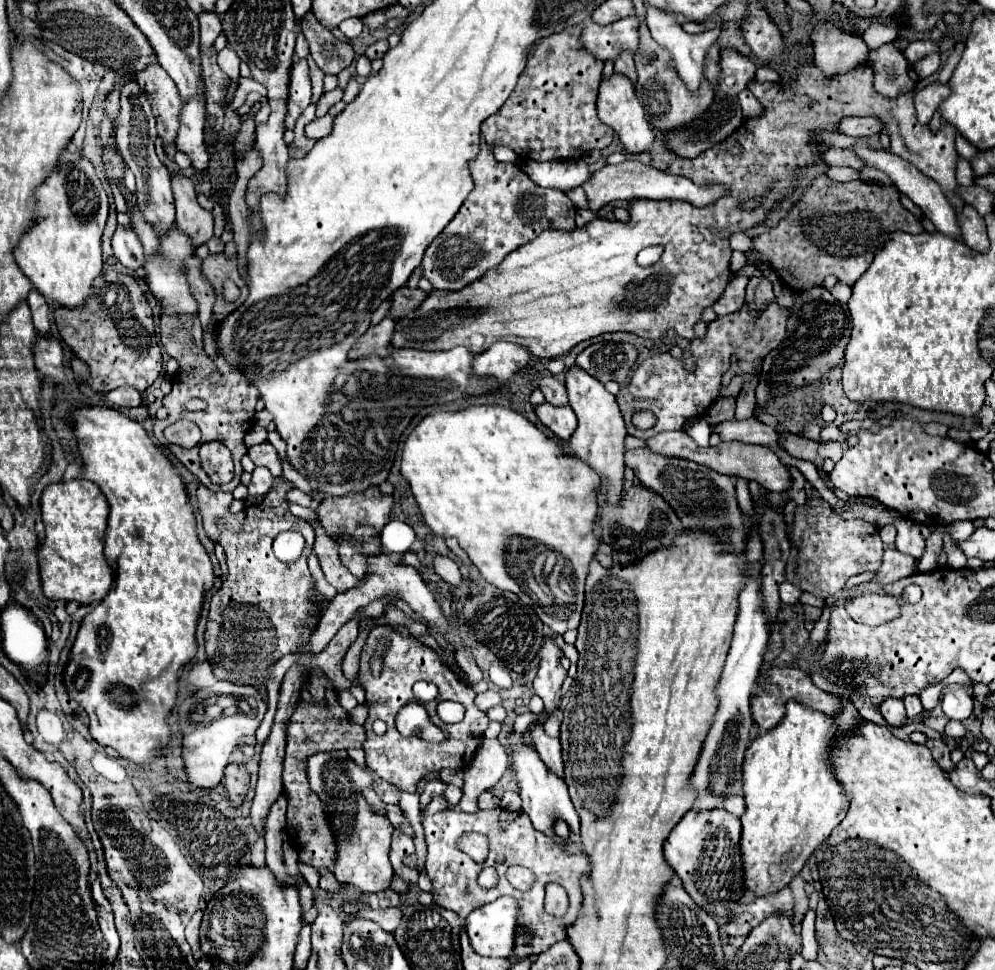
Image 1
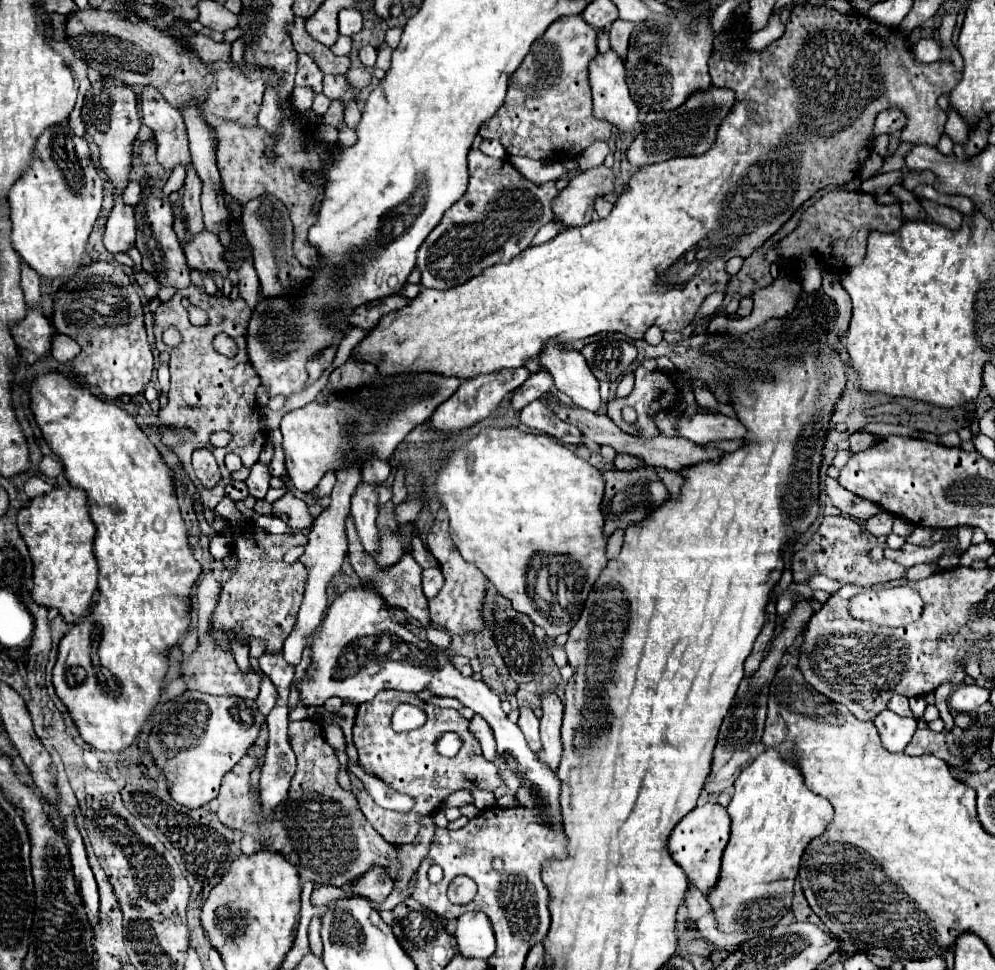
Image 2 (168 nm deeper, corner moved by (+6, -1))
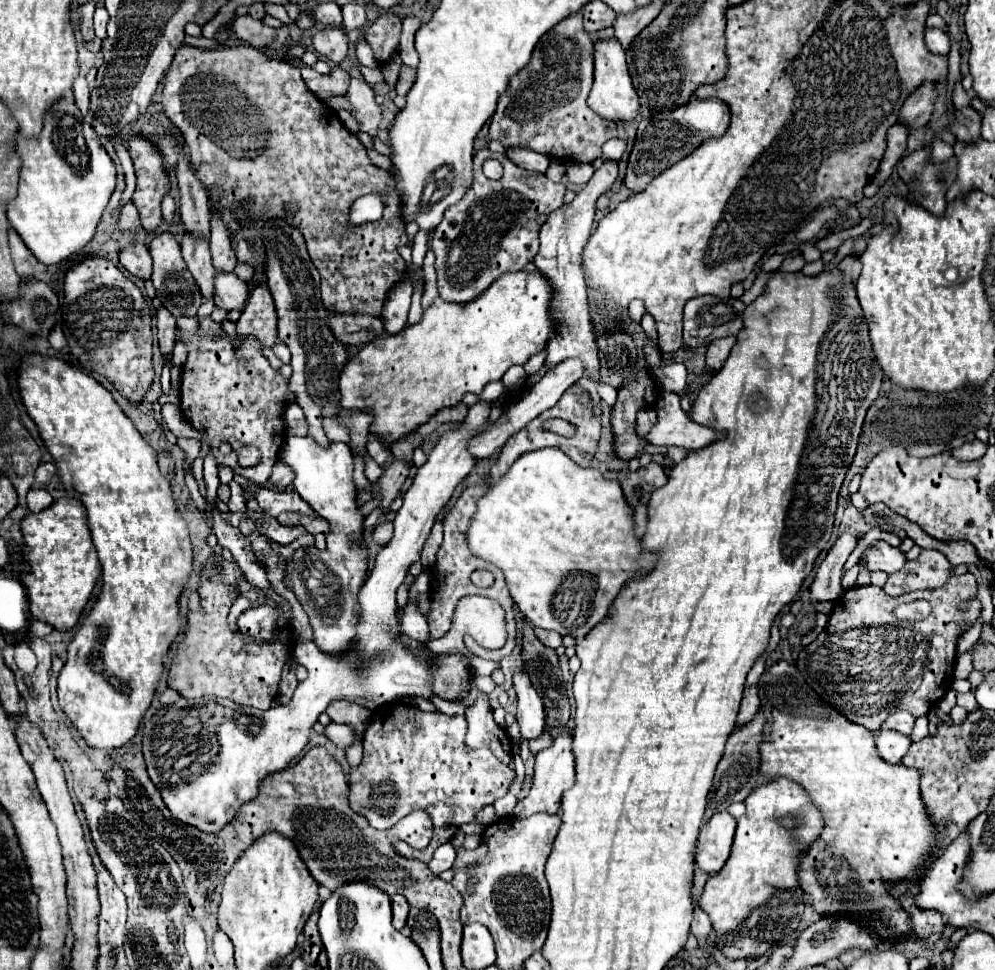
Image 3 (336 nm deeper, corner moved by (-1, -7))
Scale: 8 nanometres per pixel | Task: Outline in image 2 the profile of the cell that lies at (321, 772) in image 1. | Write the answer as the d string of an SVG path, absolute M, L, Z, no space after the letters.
M374 868L372 872L366 872L366 876L362 876L352 886L352 892L374 900L374 904L382 904L388 898L388 894L392 892L392 888L394 888L394 884L388 878L388 874L382 868Z

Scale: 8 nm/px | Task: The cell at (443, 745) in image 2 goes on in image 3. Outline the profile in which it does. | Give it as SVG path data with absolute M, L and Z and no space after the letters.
M485 698L477 700L471 708L465 712L469 730L465 736L465 744L469 748L489 748L501 762L511 762L511 738L507 736L507 730L495 724L493 710L485 702Z

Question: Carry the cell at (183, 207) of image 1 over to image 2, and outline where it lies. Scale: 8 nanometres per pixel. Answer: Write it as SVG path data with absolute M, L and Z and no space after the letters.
M202 230L198 236L194 236L192 242L184 244L184 254L188 260L188 266L192 270L200 272L218 272L224 278L228 276L228 260L226 260L226 250L220 244L216 234L210 234Z

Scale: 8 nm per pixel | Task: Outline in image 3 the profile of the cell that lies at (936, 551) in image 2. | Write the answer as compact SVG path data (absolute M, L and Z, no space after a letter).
M875 542L871 544L861 560L865 562L865 570L873 572L873 570L883 570L887 574L893 574L897 570L901 570L901 566L905 564L905 552L901 552L895 546L889 546L887 542Z

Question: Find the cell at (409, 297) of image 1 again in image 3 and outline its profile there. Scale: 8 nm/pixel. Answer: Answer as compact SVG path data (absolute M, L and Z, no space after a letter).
M331 314L329 328L339 342L359 346L385 334L385 320L367 314Z

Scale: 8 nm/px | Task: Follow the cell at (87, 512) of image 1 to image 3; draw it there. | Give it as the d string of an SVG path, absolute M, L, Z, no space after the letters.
M61 498L49 508L29 514L21 520L21 532L27 546L31 572L23 574L23 586L29 598L33 618L65 632L71 630L89 602L89 596L101 576L101 564L91 542L85 506L77 498Z

